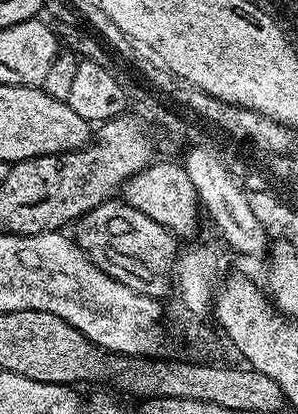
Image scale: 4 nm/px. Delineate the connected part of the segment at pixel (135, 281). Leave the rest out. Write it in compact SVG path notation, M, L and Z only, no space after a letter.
M111 199L79 217L76 227L78 230L72 233L74 240L84 255L100 267L100 271L132 287L132 291L155 299L165 298L169 289L171 292L174 263L178 260L180 245L174 234L156 223L156 219L150 219L144 211L136 211L136 207L121 199Z

